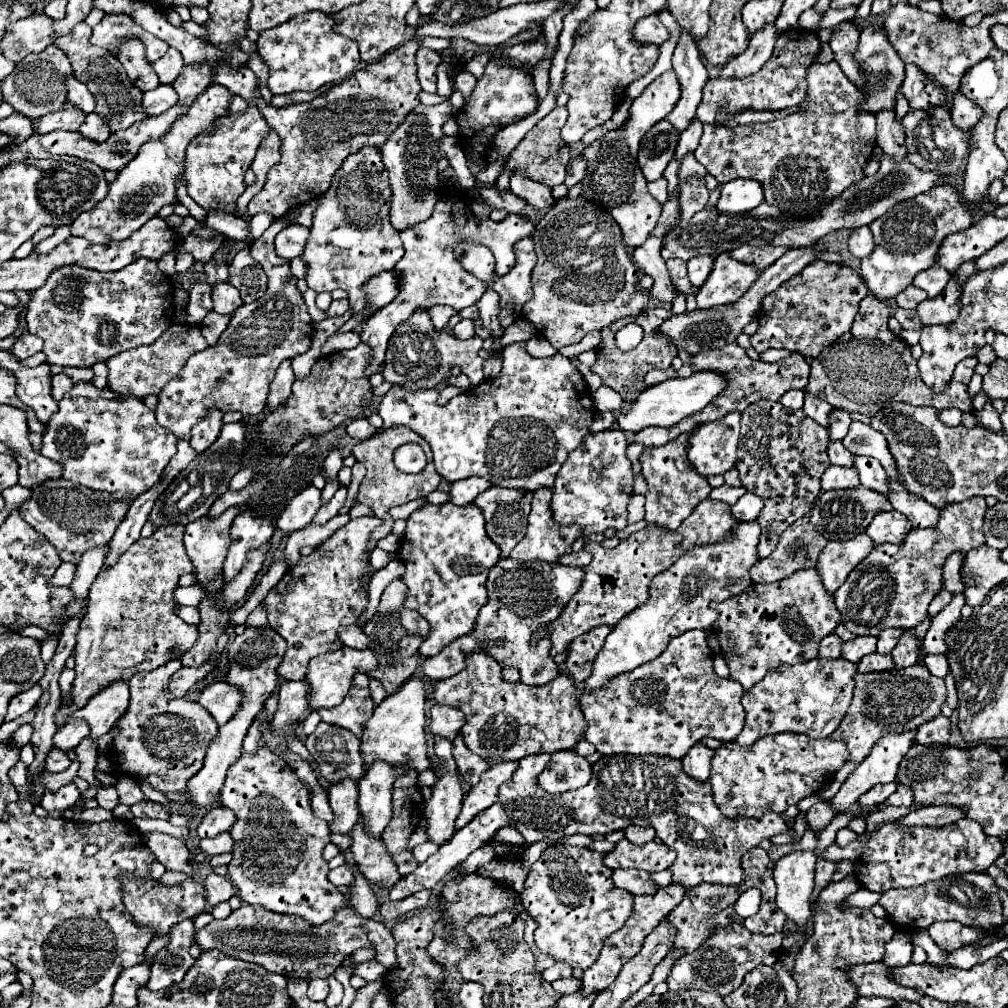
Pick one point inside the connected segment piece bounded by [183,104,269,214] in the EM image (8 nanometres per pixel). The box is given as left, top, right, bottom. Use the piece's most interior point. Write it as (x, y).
(216, 163)

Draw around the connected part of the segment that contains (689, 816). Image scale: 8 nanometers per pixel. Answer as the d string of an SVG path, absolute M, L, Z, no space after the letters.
M547 754L523 758L515 776L499 786L501 798L487 810L479 812L467 826L457 830L455 838L421 862L415 872L403 876L389 892L389 898L403 900L423 888L435 888L453 868L457 868L473 850L481 848L481 844L495 836L503 826L517 828L529 844L559 840L571 834L611 834L615 830L625 830L629 824L653 826L663 844L677 852L677 860L669 868L673 872L673 882L683 882L687 888L701 882L739 884L743 880L739 858L755 848L761 838L771 838L789 830L787 822L775 812L767 812L763 818L723 816L713 800L711 784L689 778L683 772L681 760L669 756L603 756L593 764L591 782L565 794L549 794L537 784L537 776L543 772L545 762L549 762Z

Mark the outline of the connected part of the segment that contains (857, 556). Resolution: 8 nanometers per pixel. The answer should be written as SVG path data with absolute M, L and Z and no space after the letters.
M859 534L847 542L829 542L819 556L817 570L829 594L833 594L849 576L849 572L873 550L873 540Z

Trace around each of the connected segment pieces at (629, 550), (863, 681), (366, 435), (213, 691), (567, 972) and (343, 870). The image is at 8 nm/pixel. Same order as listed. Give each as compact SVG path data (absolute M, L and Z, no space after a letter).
M703 500L689 518L681 522L677 530L663 530L659 526L645 526L643 530L631 534L629 538L621 540L615 548L603 548L599 542L585 542L585 548L593 552L593 560L585 570L585 578L581 590L569 600L557 620L549 624L549 640L551 652L549 656L555 658L557 654L565 652L571 638L583 634L583 630L591 630L591 626L615 626L623 616L633 612L639 604L645 604L649 598L649 584L659 574L669 570L677 558L687 552L691 546L717 542L727 538L735 520L731 518L731 506L725 502Z
M911 666L909 670L889 670L883 674L861 674L855 676L855 692L847 714L839 728L829 738L843 738L853 762L863 762L879 736L891 730L915 730L931 718L939 716L939 708L947 698L943 678L929 674L925 666Z
M355 418L355 420L347 426L347 434L349 434L351 438L357 438L359 442L373 438L377 432L379 432L379 430L377 430L375 426L371 426L367 418Z
M215 682L201 692L199 704L209 710L217 724L223 724L227 718L231 718L231 714L235 714L235 710L239 710L241 698L241 690L231 688L227 682Z
M553 964L551 968L547 968L543 972L543 980L545 982L553 982L553 980L559 980L559 978L571 978L571 968L569 966L559 966L559 964Z
M343 864L343 866L335 868L335 870L331 870L327 878L335 886L349 886L351 884L351 878L355 878L355 876L353 876L353 870L347 864Z

